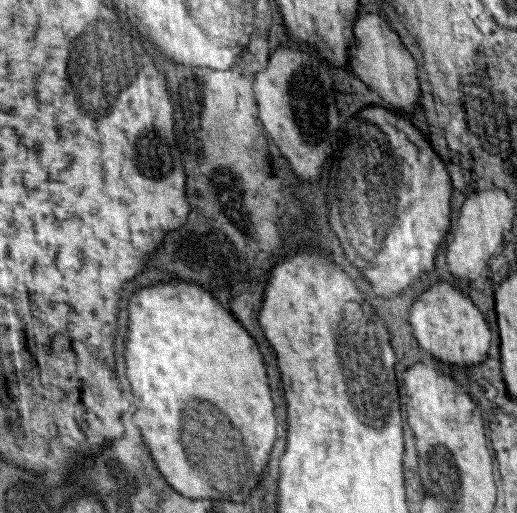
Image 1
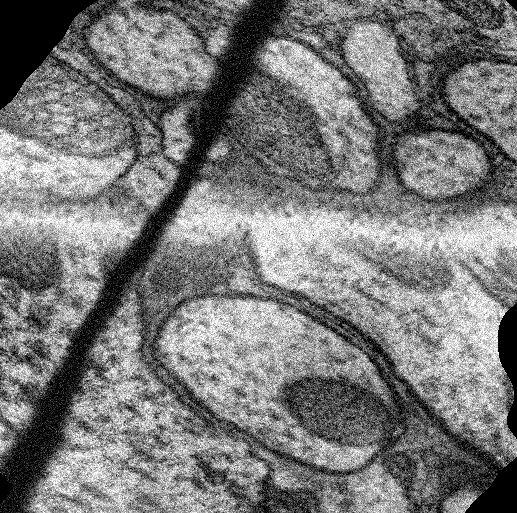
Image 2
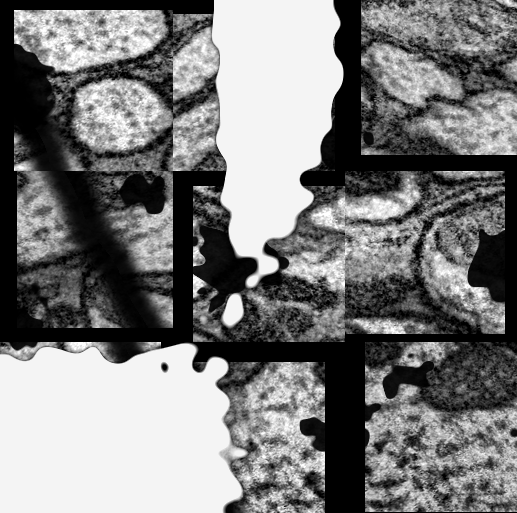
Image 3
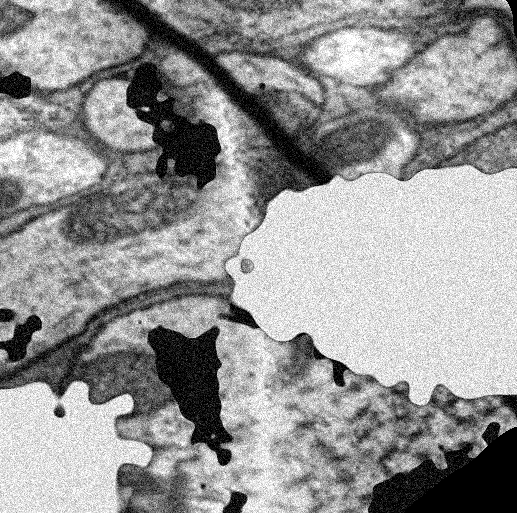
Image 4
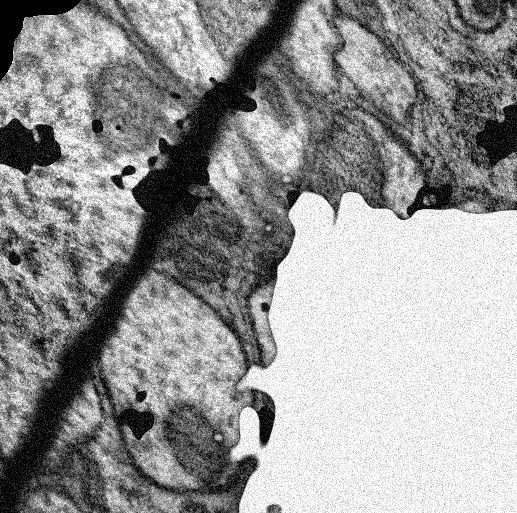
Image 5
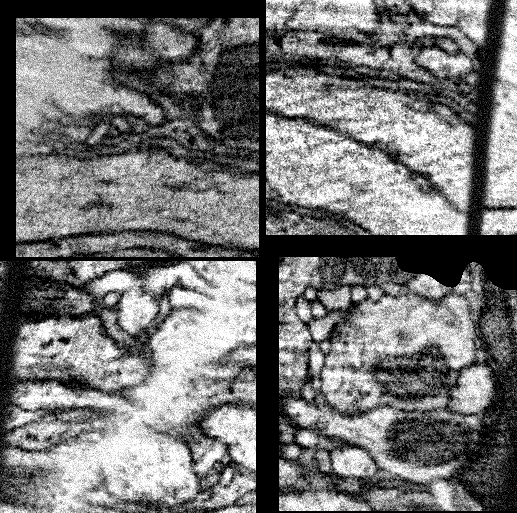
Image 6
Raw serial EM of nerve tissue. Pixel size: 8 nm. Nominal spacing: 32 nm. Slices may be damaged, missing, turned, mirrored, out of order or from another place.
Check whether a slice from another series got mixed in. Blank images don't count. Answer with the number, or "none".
6

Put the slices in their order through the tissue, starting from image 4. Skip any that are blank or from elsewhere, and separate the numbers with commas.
4, 1, 2, 3, 5

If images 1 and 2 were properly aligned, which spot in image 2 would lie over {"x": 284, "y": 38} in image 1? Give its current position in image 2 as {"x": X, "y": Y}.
{"x": 157, "y": 102}

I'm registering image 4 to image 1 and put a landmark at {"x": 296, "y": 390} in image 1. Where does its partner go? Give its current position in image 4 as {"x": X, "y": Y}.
{"x": 139, "y": 283}

